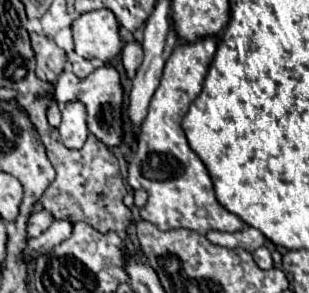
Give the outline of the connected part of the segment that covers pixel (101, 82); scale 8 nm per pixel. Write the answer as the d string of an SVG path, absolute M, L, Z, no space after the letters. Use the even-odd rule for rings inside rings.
M100 66L96 68L88 78L80 80L74 76L72 70L64 70L58 76L56 82L56 102L62 106L66 102L80 100L88 110L88 130L108 148L118 146L124 140L122 132L122 102L124 102L124 90L120 82L120 72L112 66Z

